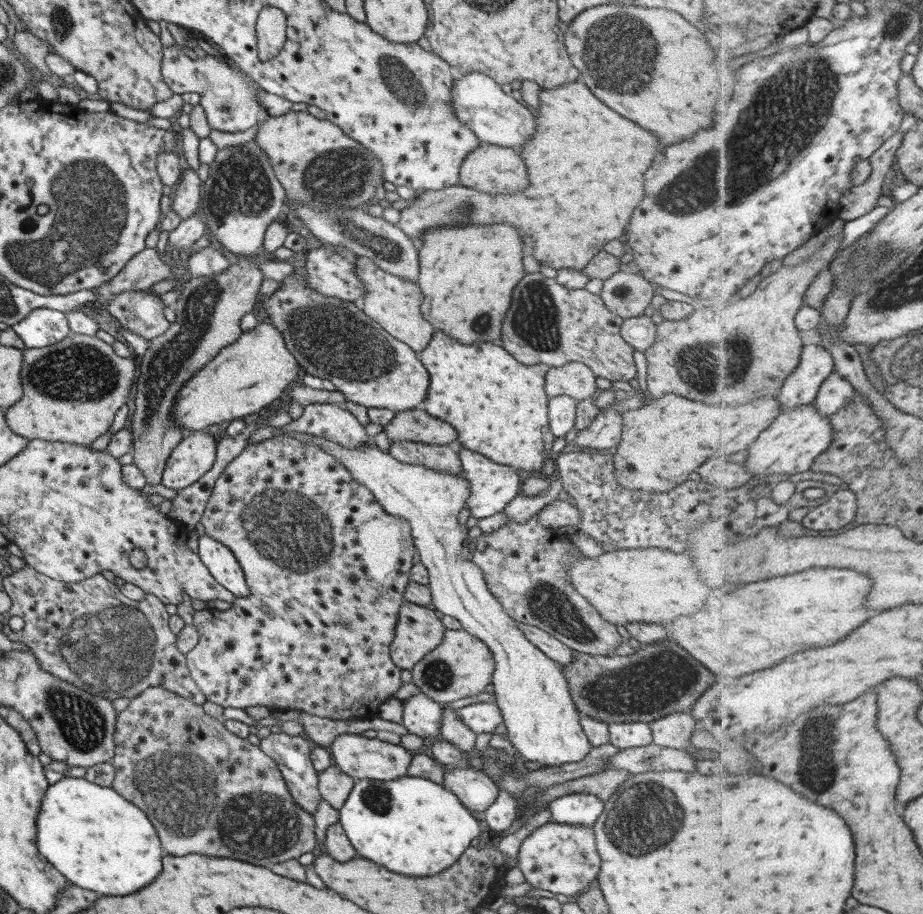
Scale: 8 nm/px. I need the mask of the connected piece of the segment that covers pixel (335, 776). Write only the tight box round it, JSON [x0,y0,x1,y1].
[318,764,354,810]

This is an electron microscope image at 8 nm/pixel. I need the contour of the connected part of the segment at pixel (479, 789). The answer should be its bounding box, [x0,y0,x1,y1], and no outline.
[443,768,497,813]

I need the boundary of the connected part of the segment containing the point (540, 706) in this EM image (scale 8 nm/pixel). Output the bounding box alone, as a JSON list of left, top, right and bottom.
[310,435,592,767]

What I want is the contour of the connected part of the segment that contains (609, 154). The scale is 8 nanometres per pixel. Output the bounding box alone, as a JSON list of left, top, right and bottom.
[396,80,657,271]

